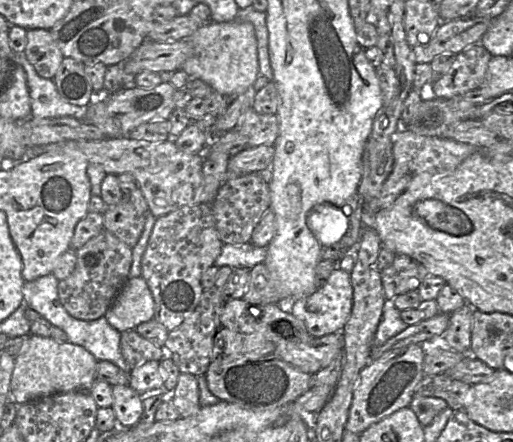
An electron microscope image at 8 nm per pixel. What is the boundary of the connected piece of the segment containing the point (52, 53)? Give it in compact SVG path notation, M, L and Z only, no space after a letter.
M27 30L27 44L24 53L37 74L53 79L64 56L58 48L50 30Z

